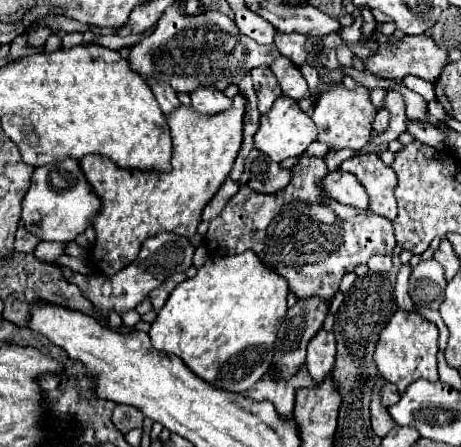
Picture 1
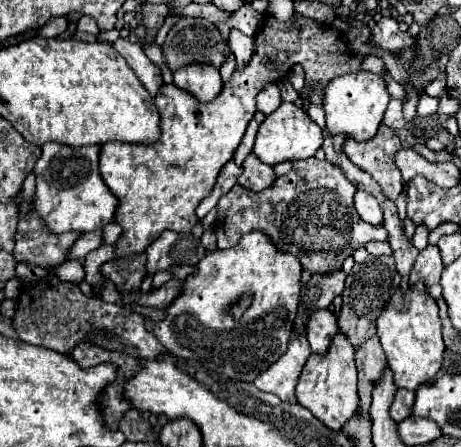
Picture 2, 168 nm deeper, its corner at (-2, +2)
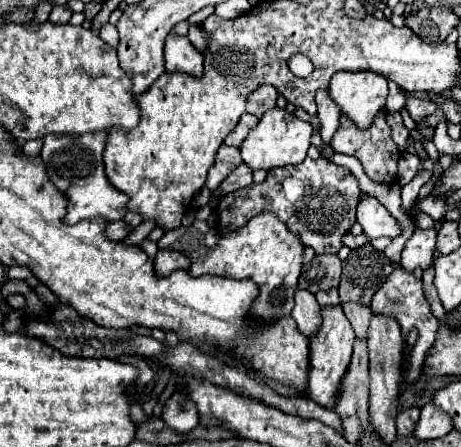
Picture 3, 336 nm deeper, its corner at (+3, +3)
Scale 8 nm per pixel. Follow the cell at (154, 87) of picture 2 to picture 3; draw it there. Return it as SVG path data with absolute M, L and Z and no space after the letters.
M105 23L105 25L99 29L99 37L101 37L105 43L109 43L111 47L117 47L117 45L119 45L117 29L115 29L115 25L111 25L111 23Z

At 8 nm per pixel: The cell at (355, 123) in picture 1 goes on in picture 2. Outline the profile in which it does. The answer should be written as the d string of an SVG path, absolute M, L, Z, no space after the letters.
M360 70L360 72L354 72L354 74L336 76L328 82L326 92L324 92L326 132L332 134L332 136L344 134L352 140L366 142L376 134L388 102L390 102L390 94L388 94L386 84L384 84L380 74Z

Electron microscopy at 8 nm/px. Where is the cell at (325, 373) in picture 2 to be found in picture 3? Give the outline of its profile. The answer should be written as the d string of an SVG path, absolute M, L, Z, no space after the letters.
M341 305L321 307L321 317L323 317L323 323L321 323L319 331L311 337L311 367L309 367L307 397L313 399L315 403L319 403L321 407L331 409L331 407L335 407L335 391L351 361L355 333L353 333L353 327L347 321Z

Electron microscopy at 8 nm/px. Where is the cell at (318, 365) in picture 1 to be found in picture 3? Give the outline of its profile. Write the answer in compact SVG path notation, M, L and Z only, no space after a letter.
M297 289L295 291L295 307L291 311L291 317L297 321L299 331L305 335L315 335L315 331L321 325L321 307L313 293Z

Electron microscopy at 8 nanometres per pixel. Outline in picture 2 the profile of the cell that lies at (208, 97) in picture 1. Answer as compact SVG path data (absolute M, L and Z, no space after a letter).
M192 64L174 72L174 84L190 92L198 102L210 102L222 90L220 72L214 66Z

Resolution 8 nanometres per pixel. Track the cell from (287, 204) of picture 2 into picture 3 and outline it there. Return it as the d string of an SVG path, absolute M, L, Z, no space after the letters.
M307 157L299 165L271 169L263 183L253 183L251 187L243 187L235 193L221 197L217 207L219 231L221 235L227 235L243 227L251 217L263 211L271 211L283 223L287 223L293 233L299 233L303 245L313 247L315 253L337 253L343 245L341 237L355 223L355 209L359 197L359 183L349 169L321 157Z

